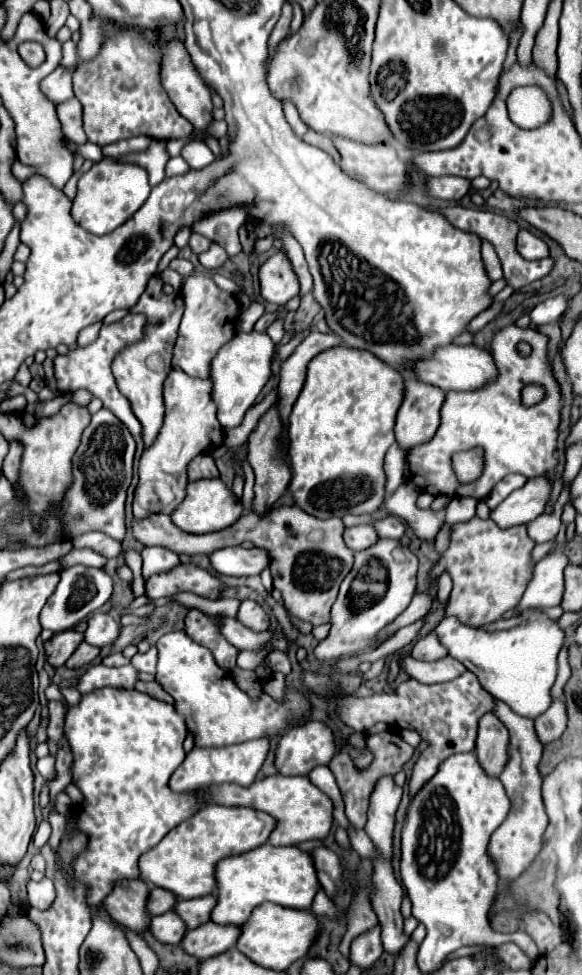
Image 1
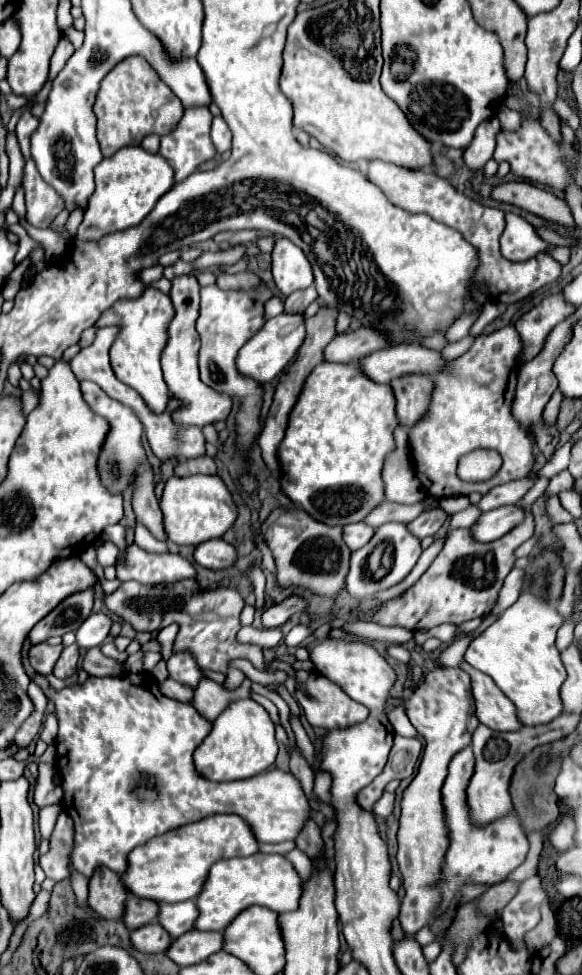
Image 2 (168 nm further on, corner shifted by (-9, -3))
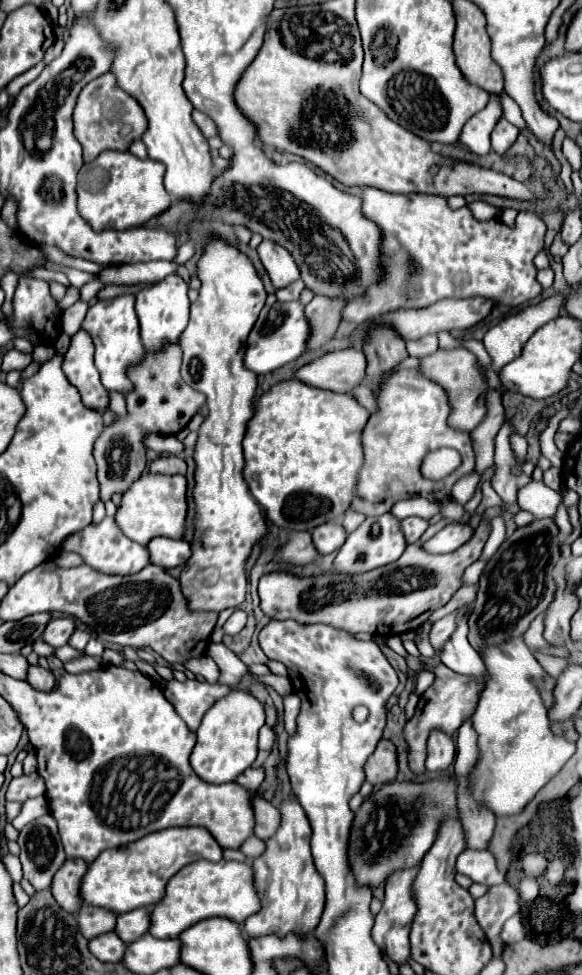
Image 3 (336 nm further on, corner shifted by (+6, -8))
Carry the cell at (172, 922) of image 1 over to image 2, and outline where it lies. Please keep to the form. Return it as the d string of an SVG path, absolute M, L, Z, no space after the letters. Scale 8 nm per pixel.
M154 921L130 931L130 941L132 941L132 947L142 953L162 953L172 939L170 935L164 935L164 931L160 931L160 927L156 927L156 921Z

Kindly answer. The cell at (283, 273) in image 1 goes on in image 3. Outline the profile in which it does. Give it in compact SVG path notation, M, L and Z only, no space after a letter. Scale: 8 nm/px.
M263 240L257 246L257 254L259 254L261 264L265 266L275 290L285 288L291 282L299 280L299 268L295 266L291 254L285 248L281 248L279 244L273 244L271 240Z

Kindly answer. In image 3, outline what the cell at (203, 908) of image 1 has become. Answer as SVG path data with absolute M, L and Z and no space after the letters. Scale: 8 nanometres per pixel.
M137 908L133 912L117 916L117 926L115 932L119 934L121 940L133 942L137 936L143 936L149 932L149 916L151 912L147 908Z

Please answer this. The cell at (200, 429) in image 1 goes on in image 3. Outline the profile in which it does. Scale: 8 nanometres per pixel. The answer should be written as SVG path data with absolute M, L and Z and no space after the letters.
M171 274L165 280L157 282L155 286L141 290L135 298L137 298L135 310L141 322L141 340L145 350L149 354L157 354L163 352L163 348L169 344L179 344L181 332L189 324L189 298L187 298L187 284L183 282L183 278Z

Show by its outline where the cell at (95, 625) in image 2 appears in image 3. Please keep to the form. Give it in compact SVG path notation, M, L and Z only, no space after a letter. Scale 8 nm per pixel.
M55 618L49 622L49 626L45 628L45 642L51 644L53 648L61 648L69 642L69 638L73 636L73 632L77 630L75 620L71 618Z

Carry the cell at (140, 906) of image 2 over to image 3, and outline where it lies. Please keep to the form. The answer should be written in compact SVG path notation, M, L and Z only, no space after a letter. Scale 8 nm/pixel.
M89 904L81 906L79 914L79 928L85 938L101 936L105 932L113 932L113 920L117 920L115 912L105 912L105 908L89 908Z

